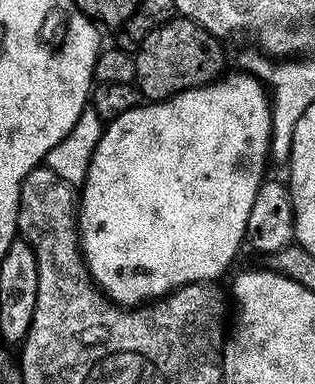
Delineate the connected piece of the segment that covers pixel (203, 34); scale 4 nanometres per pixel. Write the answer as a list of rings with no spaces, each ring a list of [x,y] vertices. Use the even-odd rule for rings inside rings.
[[[185,18],[169,20],[164,26],[148,34],[141,46],[141,72],[136,80],[139,93],[147,101],[153,102],[169,100],[185,88],[203,88],[205,84],[213,84],[220,74],[227,71],[226,52],[222,49],[222,44],[223,41],[219,37],[204,30],[196,22]],[[174,64],[178,68],[186,67],[190,72],[174,72]]]

